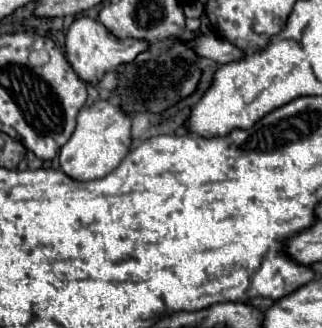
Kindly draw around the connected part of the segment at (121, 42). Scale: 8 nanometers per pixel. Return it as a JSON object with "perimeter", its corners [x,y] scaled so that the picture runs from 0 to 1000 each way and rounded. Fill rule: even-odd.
{"perimeter":[[[270,52],[239,58],[214,82],[214,101],[202,113],[202,162],[208,162],[214,198],[227,204],[227,216],[239,223],[239,235],[252,247],[283,253],[283,259],[301,259],[326,223],[363,216],[376,198],[407,192],[432,162],[457,155],[463,143],[469,137],[457,125],[438,125],[438,119],[363,119],[307,64],[289,64]]]}

